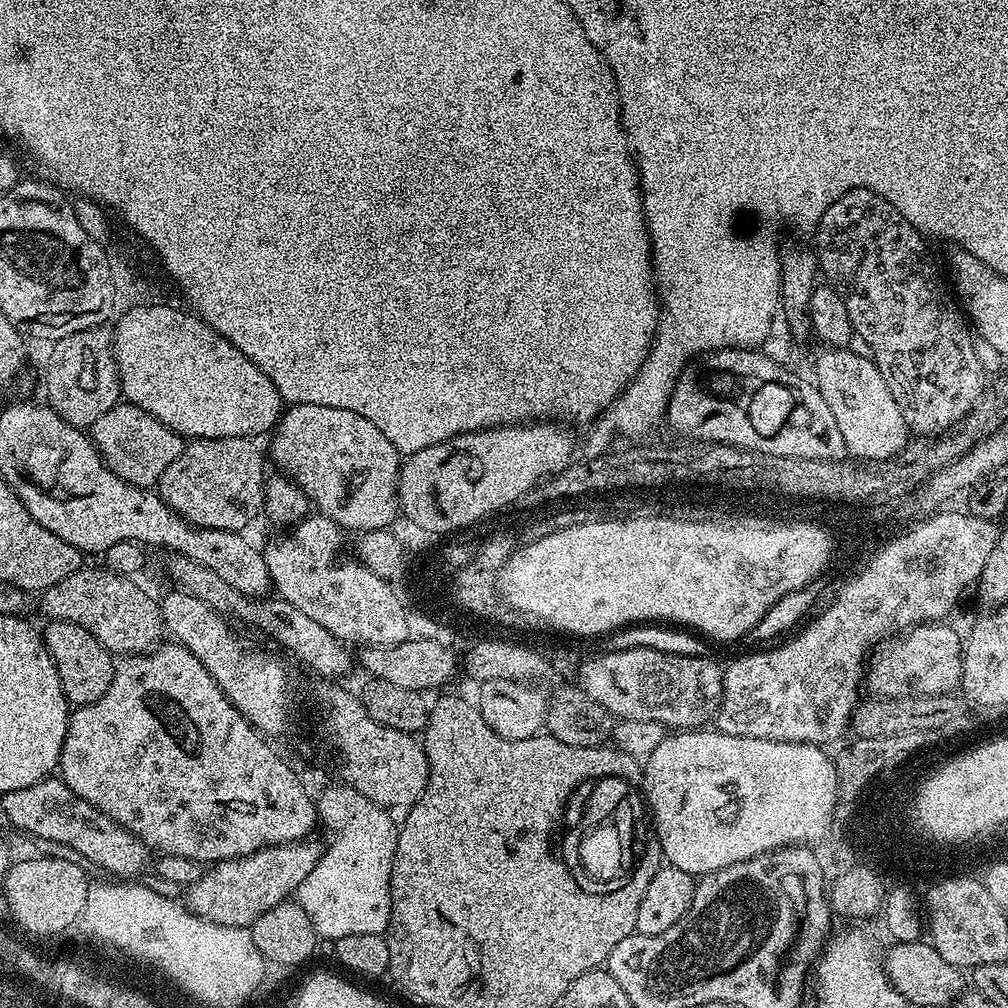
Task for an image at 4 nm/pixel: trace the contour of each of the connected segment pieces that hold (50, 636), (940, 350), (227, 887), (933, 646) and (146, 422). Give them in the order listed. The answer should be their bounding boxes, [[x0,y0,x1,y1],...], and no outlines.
[[42,620,116,706],[816,188,985,438],[186,838,325,929],[870,622,964,698],[90,402,186,489]]

